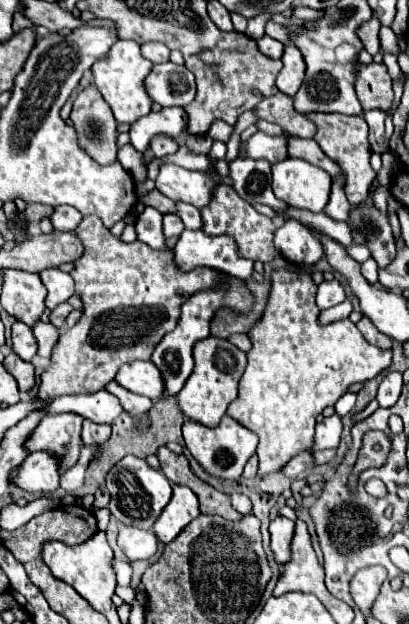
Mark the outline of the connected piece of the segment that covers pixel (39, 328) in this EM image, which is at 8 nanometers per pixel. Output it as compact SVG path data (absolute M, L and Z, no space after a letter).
M36 321L36 323L32 325L32 331L34 331L36 341L38 341L38 355L50 357L54 345L58 343L58 329L56 329L54 325L50 325L50 323Z

